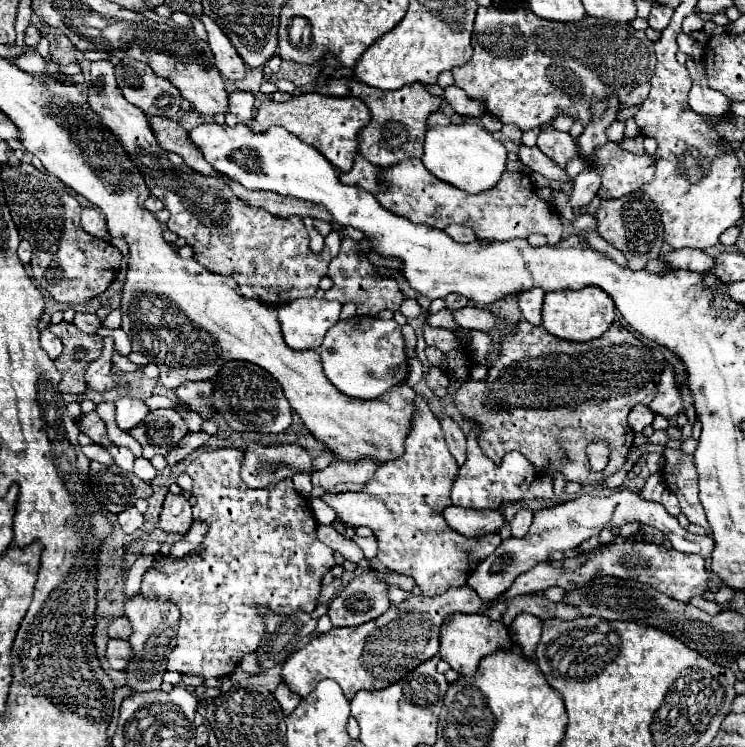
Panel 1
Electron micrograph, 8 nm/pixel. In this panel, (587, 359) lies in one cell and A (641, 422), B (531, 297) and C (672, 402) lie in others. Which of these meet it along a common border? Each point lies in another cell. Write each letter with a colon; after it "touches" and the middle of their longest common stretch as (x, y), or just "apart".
A: touches (630, 411)
B: touches (531, 323)
C: touches (657, 385)

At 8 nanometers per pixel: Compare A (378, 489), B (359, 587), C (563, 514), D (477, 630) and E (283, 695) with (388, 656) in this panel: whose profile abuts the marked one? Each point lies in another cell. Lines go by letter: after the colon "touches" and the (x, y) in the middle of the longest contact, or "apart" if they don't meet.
A: touches (439, 594)
B: touches (365, 622)
C: touches (477, 595)
D: touches (449, 619)
E: touches (291, 690)

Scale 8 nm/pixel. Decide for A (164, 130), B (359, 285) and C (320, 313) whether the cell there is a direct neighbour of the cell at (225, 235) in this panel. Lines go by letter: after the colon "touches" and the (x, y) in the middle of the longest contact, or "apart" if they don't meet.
A: touches (154, 135)
B: touches (338, 250)
C: touches (294, 299)

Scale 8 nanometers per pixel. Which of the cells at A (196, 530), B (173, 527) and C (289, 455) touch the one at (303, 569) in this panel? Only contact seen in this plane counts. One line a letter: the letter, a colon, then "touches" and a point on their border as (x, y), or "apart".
A: touches (204, 535)
B: touches (191, 513)
C: touches (251, 486)

